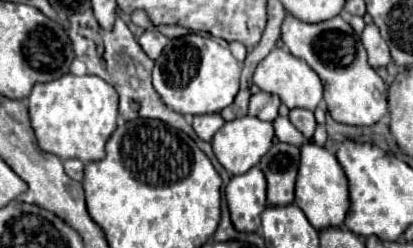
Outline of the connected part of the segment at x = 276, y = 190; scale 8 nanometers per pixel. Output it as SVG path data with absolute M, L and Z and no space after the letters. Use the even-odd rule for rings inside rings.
M275 143L261 159L259 169L267 177L267 205L289 205L295 197L301 149L289 143Z

